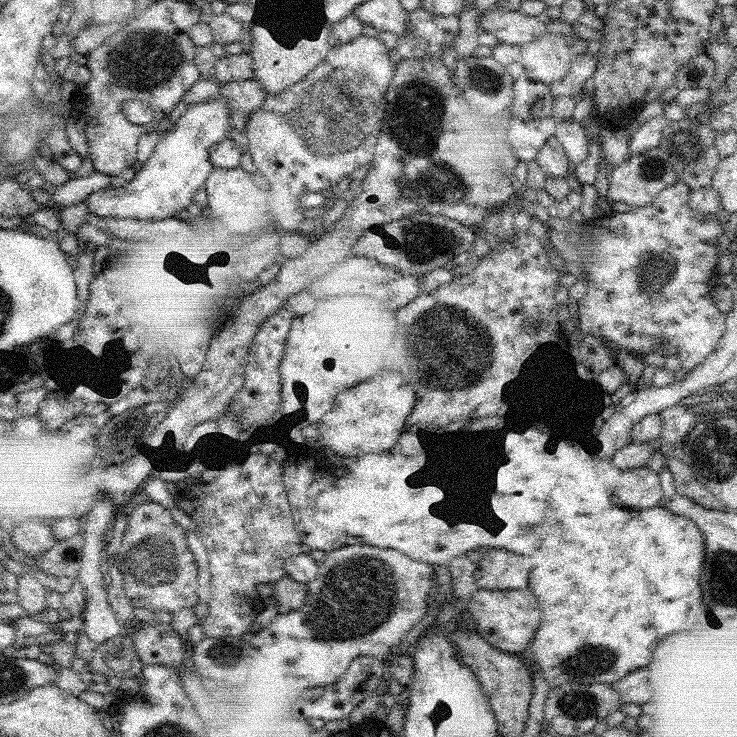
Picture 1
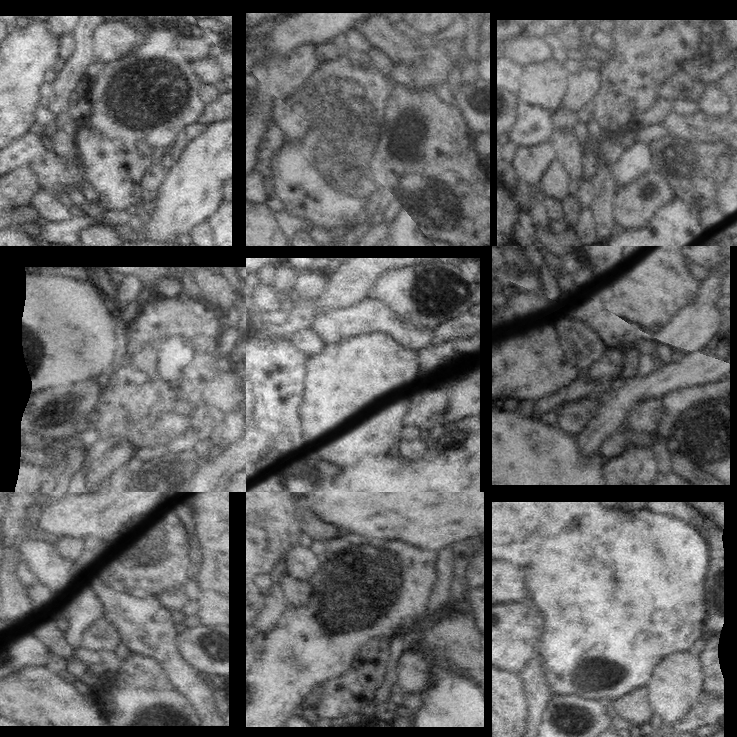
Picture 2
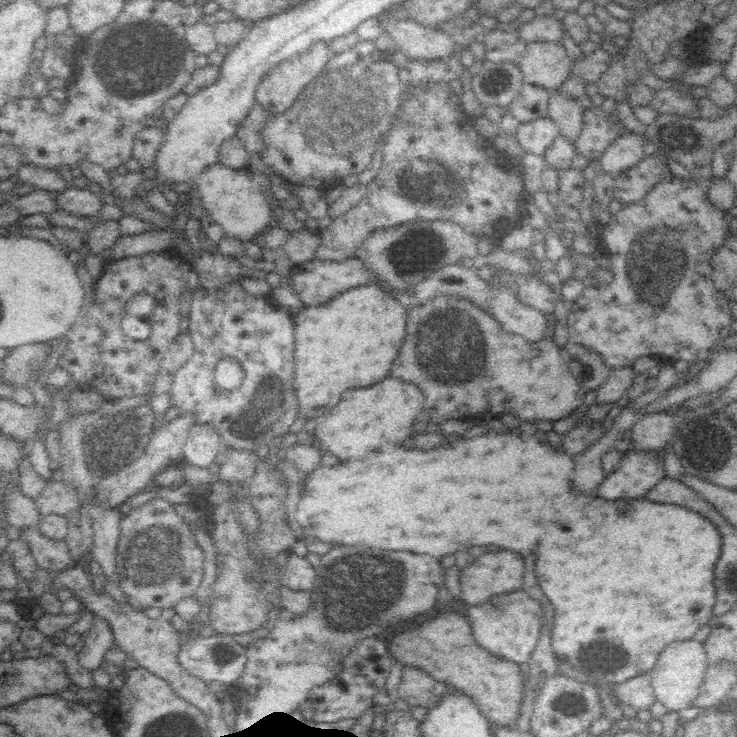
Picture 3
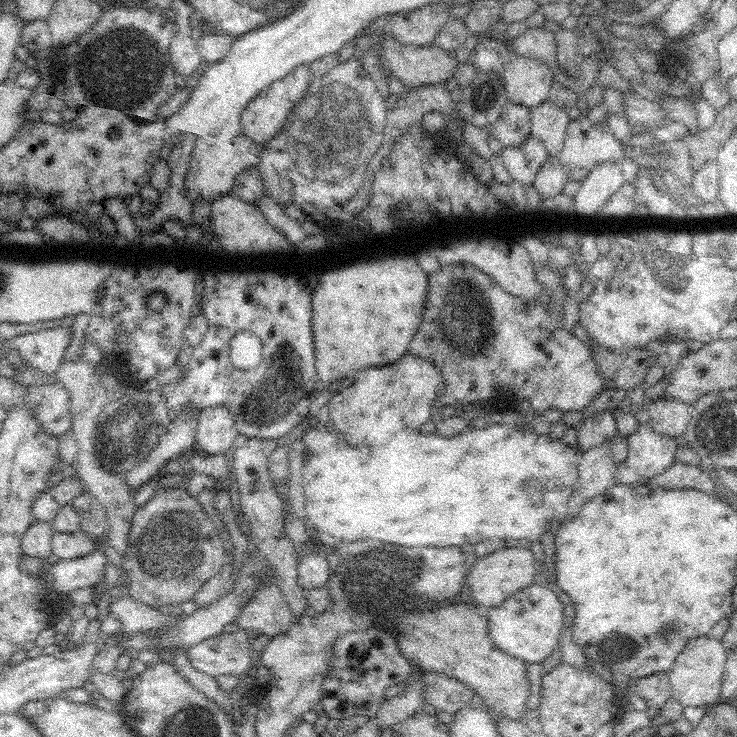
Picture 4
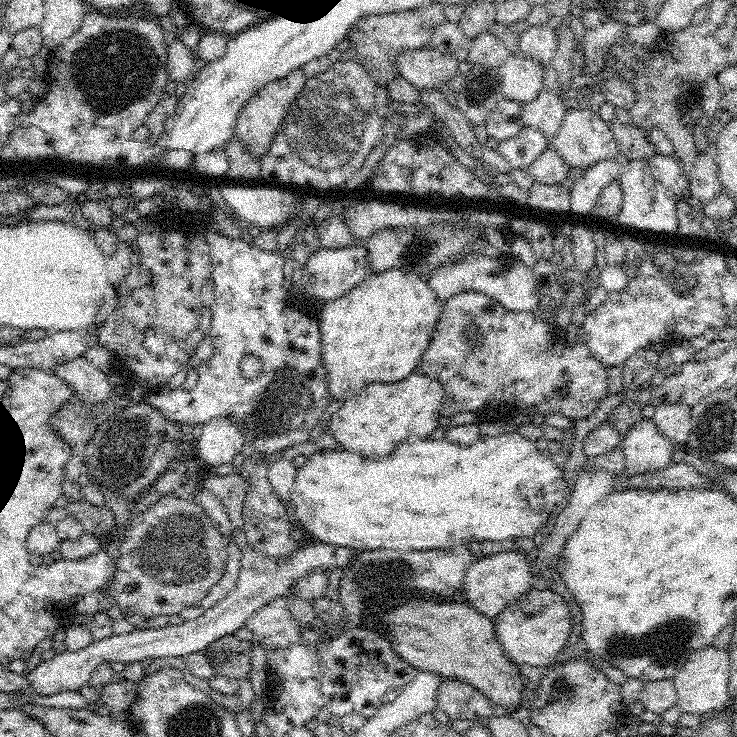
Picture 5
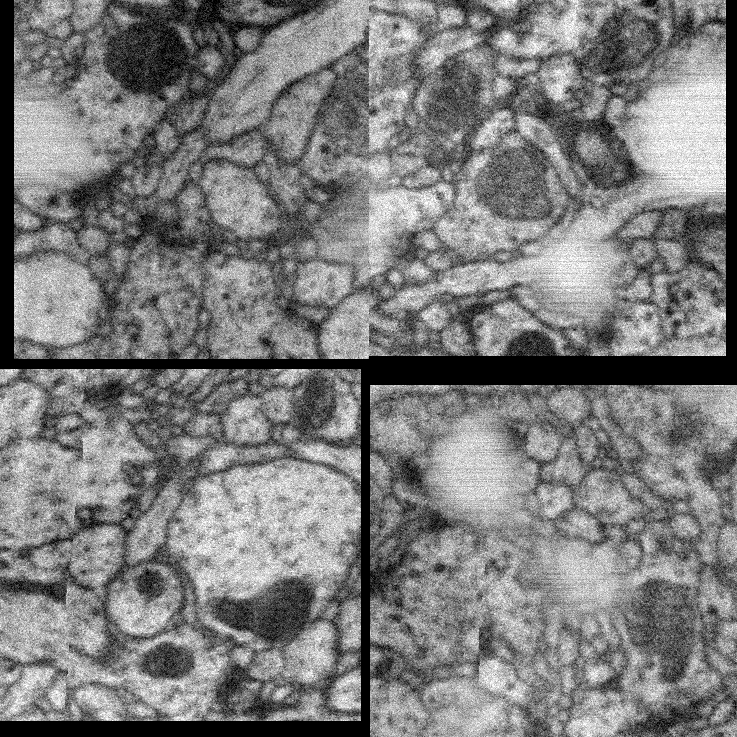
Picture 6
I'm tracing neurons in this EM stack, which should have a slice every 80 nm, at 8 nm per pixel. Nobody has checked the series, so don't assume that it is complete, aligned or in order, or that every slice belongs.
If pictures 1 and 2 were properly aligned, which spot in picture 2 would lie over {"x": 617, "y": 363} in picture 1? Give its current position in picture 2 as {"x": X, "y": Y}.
{"x": 612, "y": 346}

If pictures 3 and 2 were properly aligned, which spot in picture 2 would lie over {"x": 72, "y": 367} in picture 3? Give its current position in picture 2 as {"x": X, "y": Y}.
{"x": 109, "y": 411}

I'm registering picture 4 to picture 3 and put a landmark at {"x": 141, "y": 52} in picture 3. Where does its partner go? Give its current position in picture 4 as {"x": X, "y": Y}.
{"x": 126, "y": 64}

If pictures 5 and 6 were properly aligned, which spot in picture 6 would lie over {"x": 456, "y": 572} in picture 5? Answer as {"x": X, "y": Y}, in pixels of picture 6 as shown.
{"x": 60, "y": 570}

